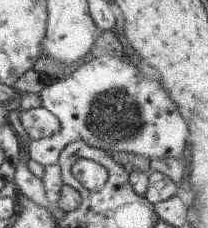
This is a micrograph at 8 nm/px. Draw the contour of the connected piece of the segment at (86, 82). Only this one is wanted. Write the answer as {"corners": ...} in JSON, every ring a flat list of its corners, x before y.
{"corners":[[107,53,97,55,95,58,86,58,66,78,61,78,50,85,45,84,40,95,43,106,52,111,60,123,59,131,55,135,30,141,30,159,42,166,57,164,62,149,77,140,83,140,94,148,103,149,108,154,134,153,149,160,163,157,183,158,189,137,187,121,181,117,177,105,161,87,156,75,144,67,136,67,127,58]]}

